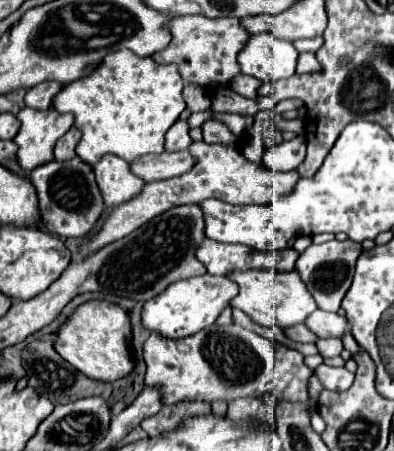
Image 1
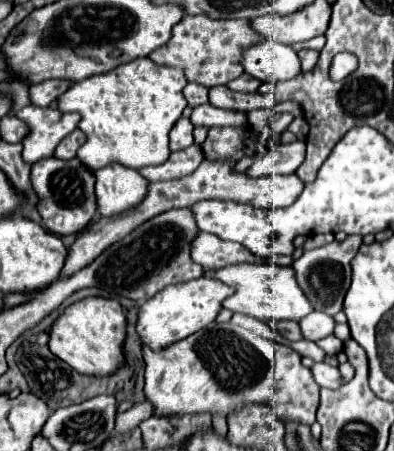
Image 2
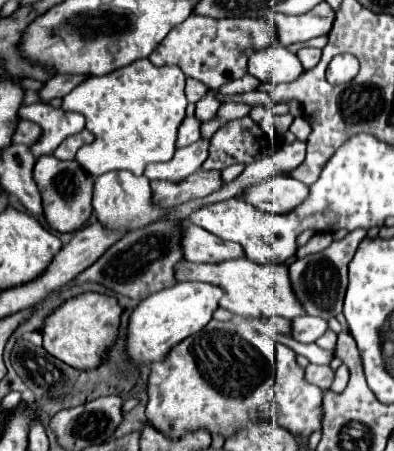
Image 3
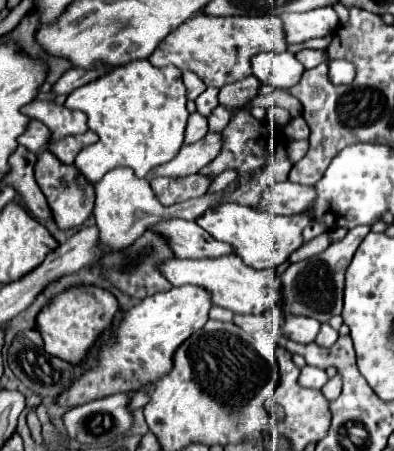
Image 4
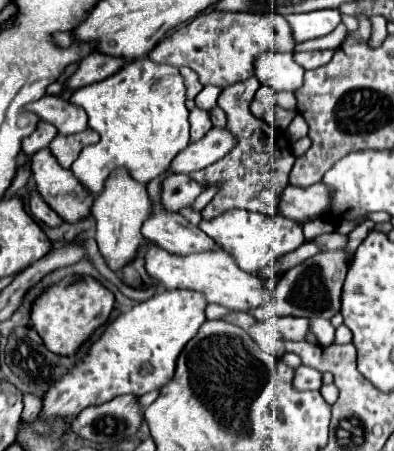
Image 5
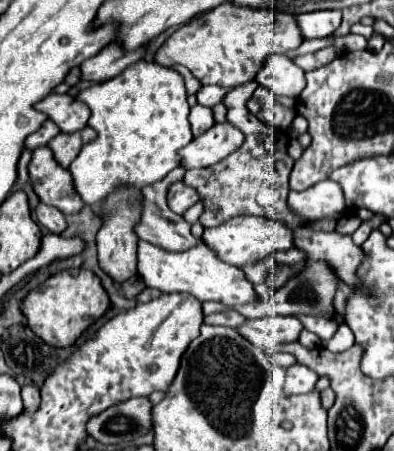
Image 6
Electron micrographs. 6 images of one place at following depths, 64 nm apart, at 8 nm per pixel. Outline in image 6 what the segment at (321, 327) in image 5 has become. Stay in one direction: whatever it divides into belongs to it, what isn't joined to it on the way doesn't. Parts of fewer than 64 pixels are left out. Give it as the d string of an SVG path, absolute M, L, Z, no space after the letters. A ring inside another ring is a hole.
M300 316L306 330L314 332L322 342L330 340L338 328L338 324L332 318L316 318L316 316Z

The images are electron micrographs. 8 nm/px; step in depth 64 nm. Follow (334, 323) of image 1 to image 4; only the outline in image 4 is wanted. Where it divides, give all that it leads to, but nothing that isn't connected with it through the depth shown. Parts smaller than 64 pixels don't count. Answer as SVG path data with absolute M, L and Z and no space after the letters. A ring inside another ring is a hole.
M286 316L284 326L282 326L282 334L288 336L294 342L300 344L310 344L316 340L320 332L320 322L308 316Z

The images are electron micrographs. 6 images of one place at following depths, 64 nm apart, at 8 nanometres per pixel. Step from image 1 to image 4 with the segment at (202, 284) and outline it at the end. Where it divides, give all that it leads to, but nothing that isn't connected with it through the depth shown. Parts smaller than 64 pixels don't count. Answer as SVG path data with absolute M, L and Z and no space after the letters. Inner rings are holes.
M196 286L170 288L144 298L138 306L126 312L116 338L102 348L100 364L82 378L74 380L60 394L58 402L64 406L80 406L110 394L138 390L146 382L156 382L160 376L170 372L176 348L208 322L208 312L212 306L212 296L208 296L204 288Z

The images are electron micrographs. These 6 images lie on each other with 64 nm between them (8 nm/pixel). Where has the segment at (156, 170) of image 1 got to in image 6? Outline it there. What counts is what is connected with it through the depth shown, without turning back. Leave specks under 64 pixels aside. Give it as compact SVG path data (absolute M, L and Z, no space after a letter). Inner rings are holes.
M228 122L214 124L210 130L206 130L202 136L194 138L180 152L180 158L182 158L180 166L184 170L212 166L212 164L224 160L234 150L238 150L242 142L244 142L244 134L238 128L230 126Z

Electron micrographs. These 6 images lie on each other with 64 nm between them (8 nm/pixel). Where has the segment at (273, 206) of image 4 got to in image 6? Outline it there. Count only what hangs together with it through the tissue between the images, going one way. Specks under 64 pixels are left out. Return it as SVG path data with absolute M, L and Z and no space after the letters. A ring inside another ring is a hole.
M332 180L318 182L304 192L290 190L288 208L304 222L320 218L340 218L346 212L342 188Z

